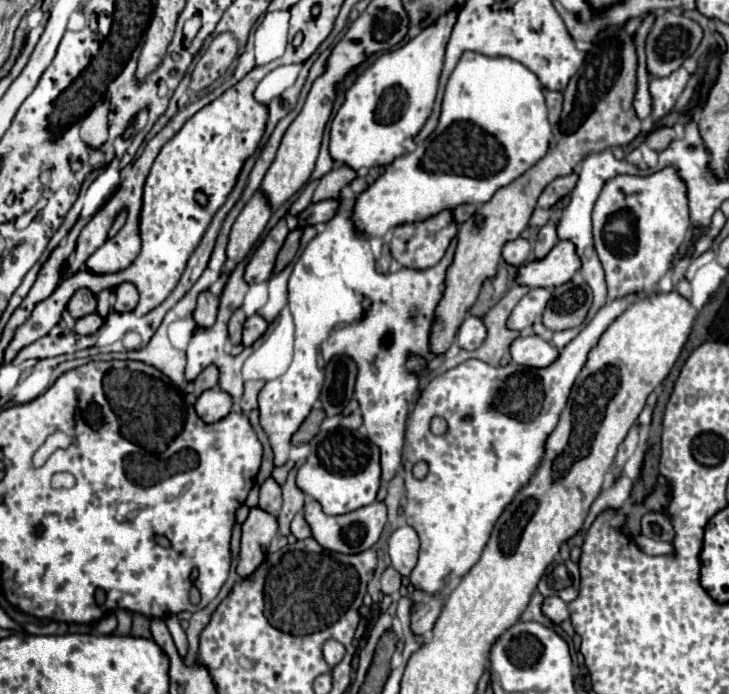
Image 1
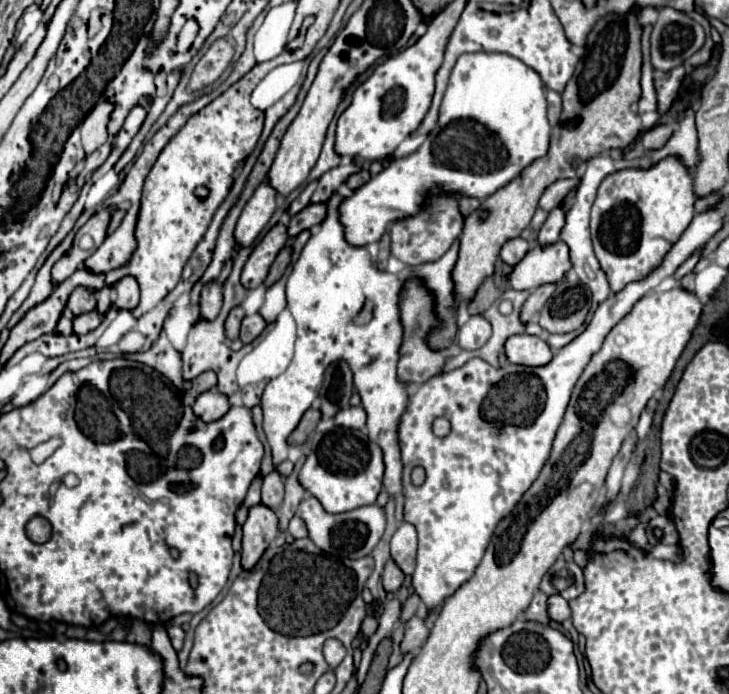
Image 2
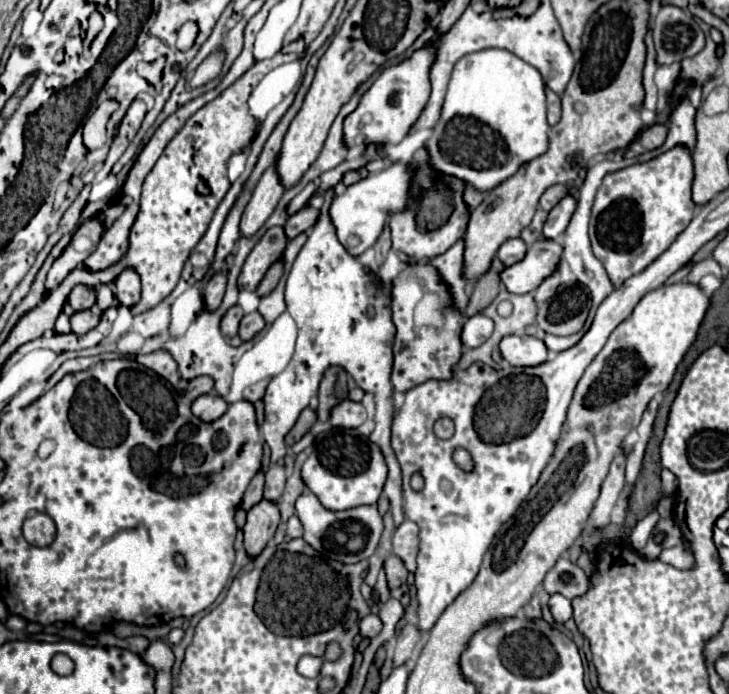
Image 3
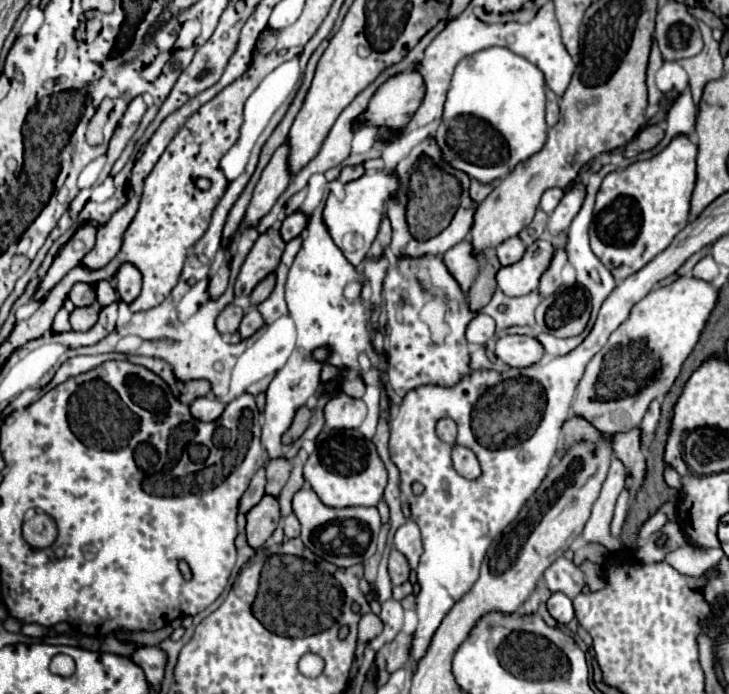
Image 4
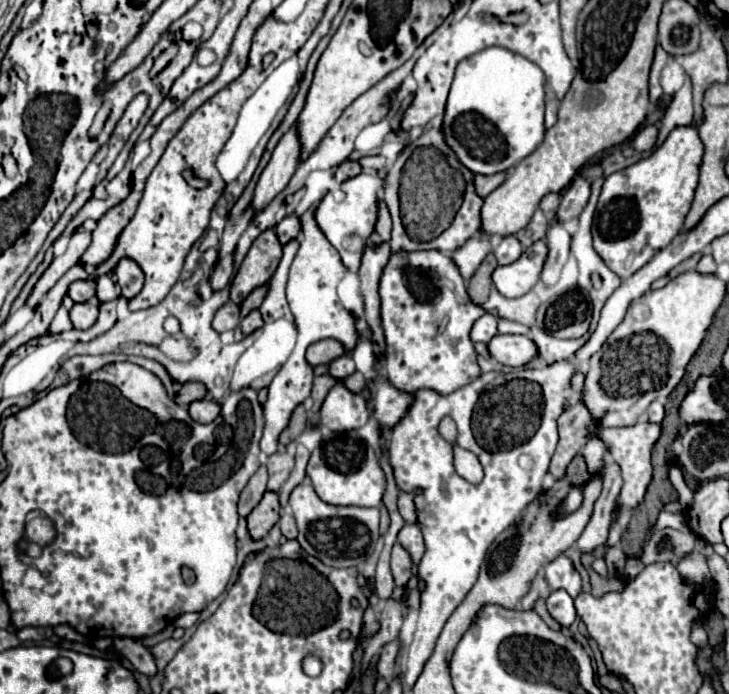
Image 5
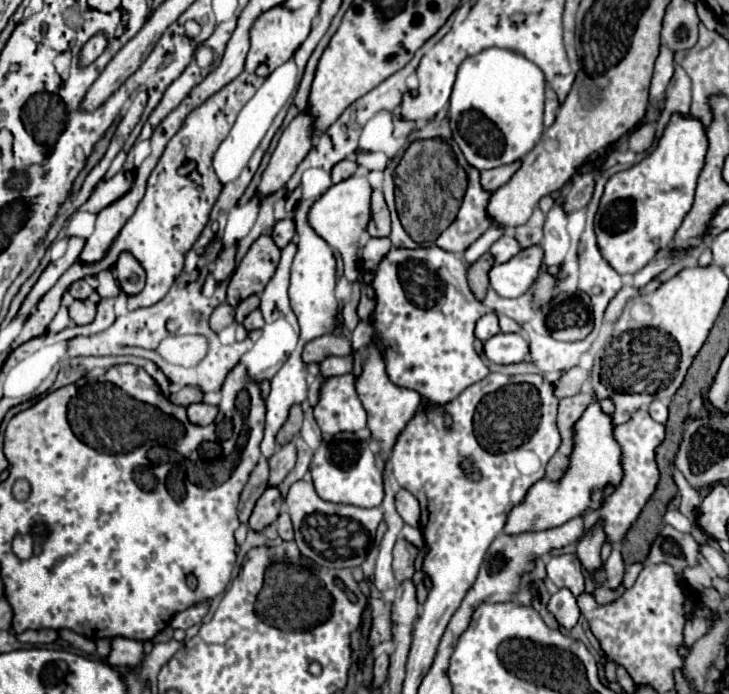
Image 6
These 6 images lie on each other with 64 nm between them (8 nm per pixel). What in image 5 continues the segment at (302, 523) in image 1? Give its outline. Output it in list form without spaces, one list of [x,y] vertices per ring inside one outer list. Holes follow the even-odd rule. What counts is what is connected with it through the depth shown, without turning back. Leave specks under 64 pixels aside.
[[[286,508],[286,510],[282,510],[282,516],[280,516],[280,522],[278,522],[278,526],[280,526],[280,530],[282,530],[282,534],[290,540],[290,538],[296,538],[298,536],[298,528],[296,528],[296,520],[294,520],[294,516],[292,516],[292,512],[290,512],[290,508]]]

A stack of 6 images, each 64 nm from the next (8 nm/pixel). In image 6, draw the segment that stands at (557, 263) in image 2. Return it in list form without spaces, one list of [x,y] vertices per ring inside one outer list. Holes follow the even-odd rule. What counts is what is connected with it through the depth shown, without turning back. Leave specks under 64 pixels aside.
[[[540,246],[524,248],[512,260],[504,264],[496,264],[490,270],[490,284],[492,288],[504,298],[518,298],[520,294],[528,292],[538,272],[542,268],[544,250]]]

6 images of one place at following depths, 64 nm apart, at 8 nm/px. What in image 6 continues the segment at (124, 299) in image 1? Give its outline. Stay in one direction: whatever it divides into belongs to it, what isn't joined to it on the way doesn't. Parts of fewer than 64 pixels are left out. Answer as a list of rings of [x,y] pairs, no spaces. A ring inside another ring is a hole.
[[[128,252],[120,254],[114,270],[116,270],[116,278],[118,278],[122,292],[126,292],[128,296],[138,294],[144,288],[144,278],[146,278],[144,268],[132,254],[128,254]]]

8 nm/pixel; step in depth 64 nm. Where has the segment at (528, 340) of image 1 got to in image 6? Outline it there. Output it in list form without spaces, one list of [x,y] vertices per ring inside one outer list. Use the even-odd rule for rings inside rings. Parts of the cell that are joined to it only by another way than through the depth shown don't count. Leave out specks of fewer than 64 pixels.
[[[496,334],[490,340],[484,342],[486,358],[490,358],[496,364],[518,364],[522,362],[528,352],[528,340],[522,338],[522,334]]]

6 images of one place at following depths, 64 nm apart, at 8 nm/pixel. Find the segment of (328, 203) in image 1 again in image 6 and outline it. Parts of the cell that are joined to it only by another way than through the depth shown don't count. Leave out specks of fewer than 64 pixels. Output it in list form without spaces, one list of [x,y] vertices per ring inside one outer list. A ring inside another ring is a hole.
[[[284,218],[284,220],[276,222],[276,226],[272,230],[272,238],[278,248],[284,248],[292,240],[294,234],[296,234],[296,224],[292,218]]]

